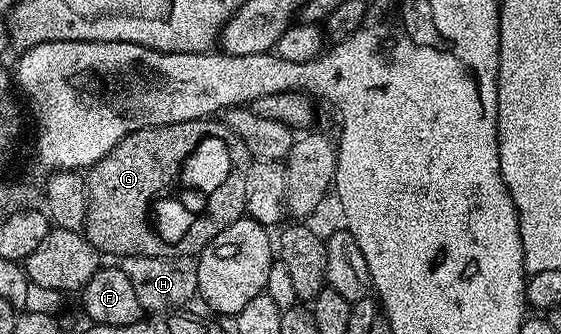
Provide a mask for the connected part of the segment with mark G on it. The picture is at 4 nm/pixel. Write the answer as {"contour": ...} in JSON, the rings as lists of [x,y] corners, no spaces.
{"contour":[[[216,117],[178,121],[161,127],[143,127],[134,133],[130,133],[118,145],[114,145],[114,149],[110,149],[110,153],[106,153],[106,157],[102,157],[102,161],[98,161],[86,171],[88,212],[82,228],[84,238],[90,240],[92,246],[104,257],[107,255],[158,257],[169,254],[170,244],[160,239],[158,231],[150,222],[150,208],[157,197],[163,196],[167,192],[164,190],[175,179],[181,178],[183,165],[188,155],[204,138],[210,137],[224,139],[232,149],[241,146],[240,138]]]}

